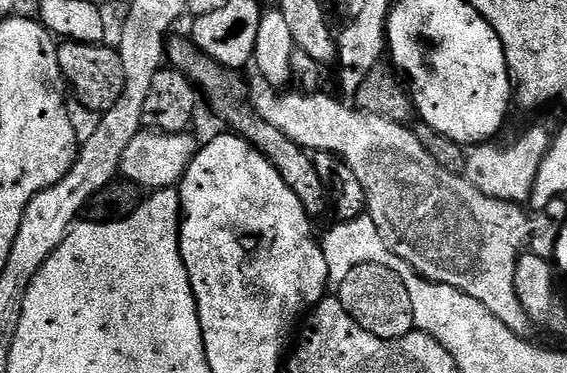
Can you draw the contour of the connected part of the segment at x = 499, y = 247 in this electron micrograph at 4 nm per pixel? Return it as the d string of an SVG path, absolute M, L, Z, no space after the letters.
M256 78L252 92L250 88L250 103L267 124L278 126L278 130L282 130L282 134L286 134L286 138L293 140L300 148L313 153L333 152L346 162L346 166L350 166L350 170L354 170L354 178L362 182L366 214L374 226L378 226L378 234L382 234L390 251L405 260L419 276L435 284L454 286L462 290L462 294L470 294L470 298L482 302L482 306L486 306L486 310L490 310L502 326L517 334L527 333L530 321L514 286L516 264L526 248L524 239L532 232L532 224L523 212L524 208L519 203L488 197L464 176L442 170L442 166L438 166L438 162L434 162L432 155L424 149L422 142L418 142L411 127L378 118L378 114L361 112L355 106L347 108L342 101L324 95L281 91L270 82Z

